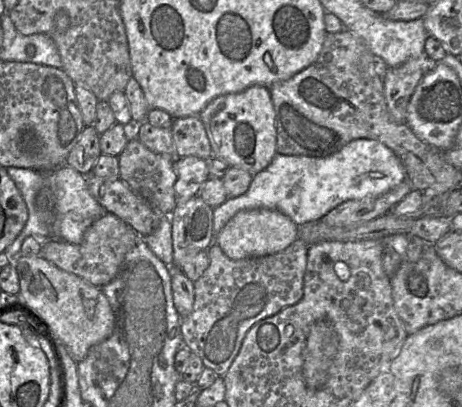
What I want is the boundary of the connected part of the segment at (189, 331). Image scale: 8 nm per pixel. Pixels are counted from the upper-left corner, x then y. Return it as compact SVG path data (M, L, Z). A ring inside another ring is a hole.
M297 238L280 252L233 260L218 244L212 244L207 249L209 266L194 282L193 309L188 316L181 318L183 346L197 354L204 367L224 376L238 355L247 331L258 321L302 298L308 248Z

